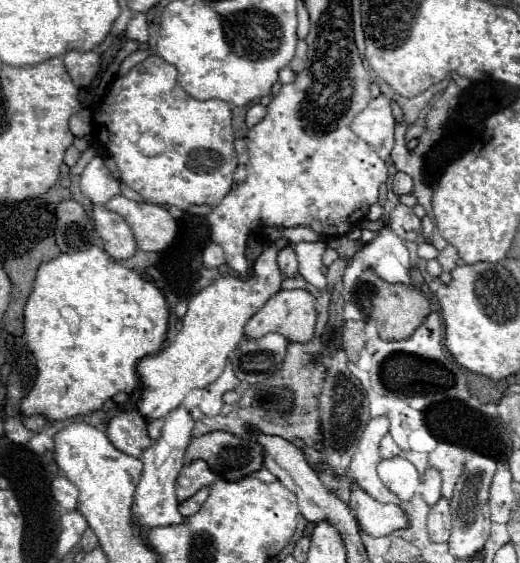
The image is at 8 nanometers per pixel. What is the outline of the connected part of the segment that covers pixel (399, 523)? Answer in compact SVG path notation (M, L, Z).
M352 484L352 508L356 510L360 528L370 536L388 536L410 526L406 512L396 504L382 504Z

